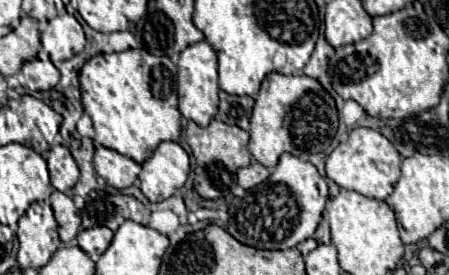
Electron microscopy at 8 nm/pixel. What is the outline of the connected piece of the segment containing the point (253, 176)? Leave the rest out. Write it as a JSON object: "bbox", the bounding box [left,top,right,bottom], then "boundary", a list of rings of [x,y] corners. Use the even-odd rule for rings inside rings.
{"bbox":[237,159,271,189],"boundary":[[[253,159],[251,165],[247,165],[247,167],[243,167],[243,169],[237,171],[239,185],[241,185],[243,189],[251,189],[251,187],[259,185],[261,181],[265,181],[265,179],[269,177],[269,173],[271,173],[271,171],[269,171],[265,165],[261,165],[261,163],[257,163],[257,161]]]}

